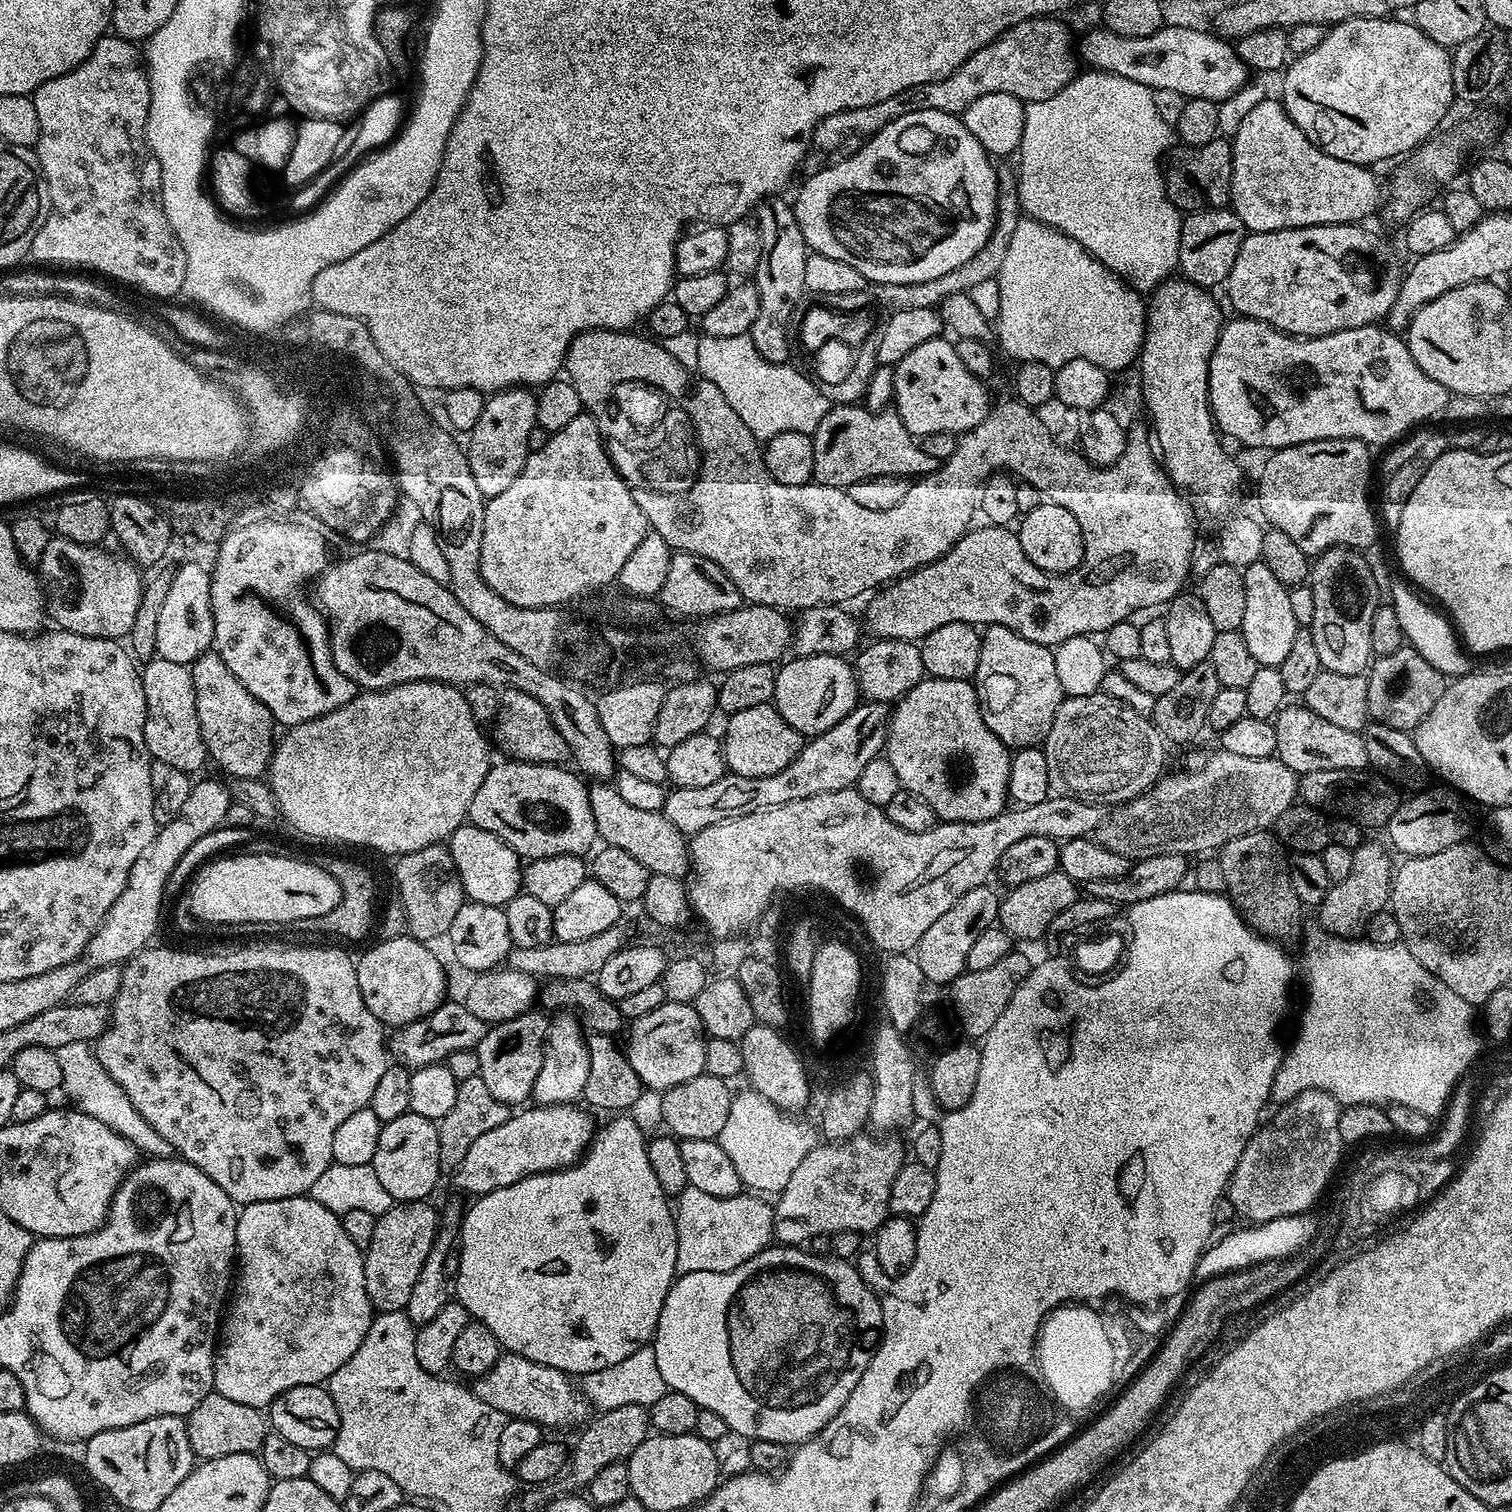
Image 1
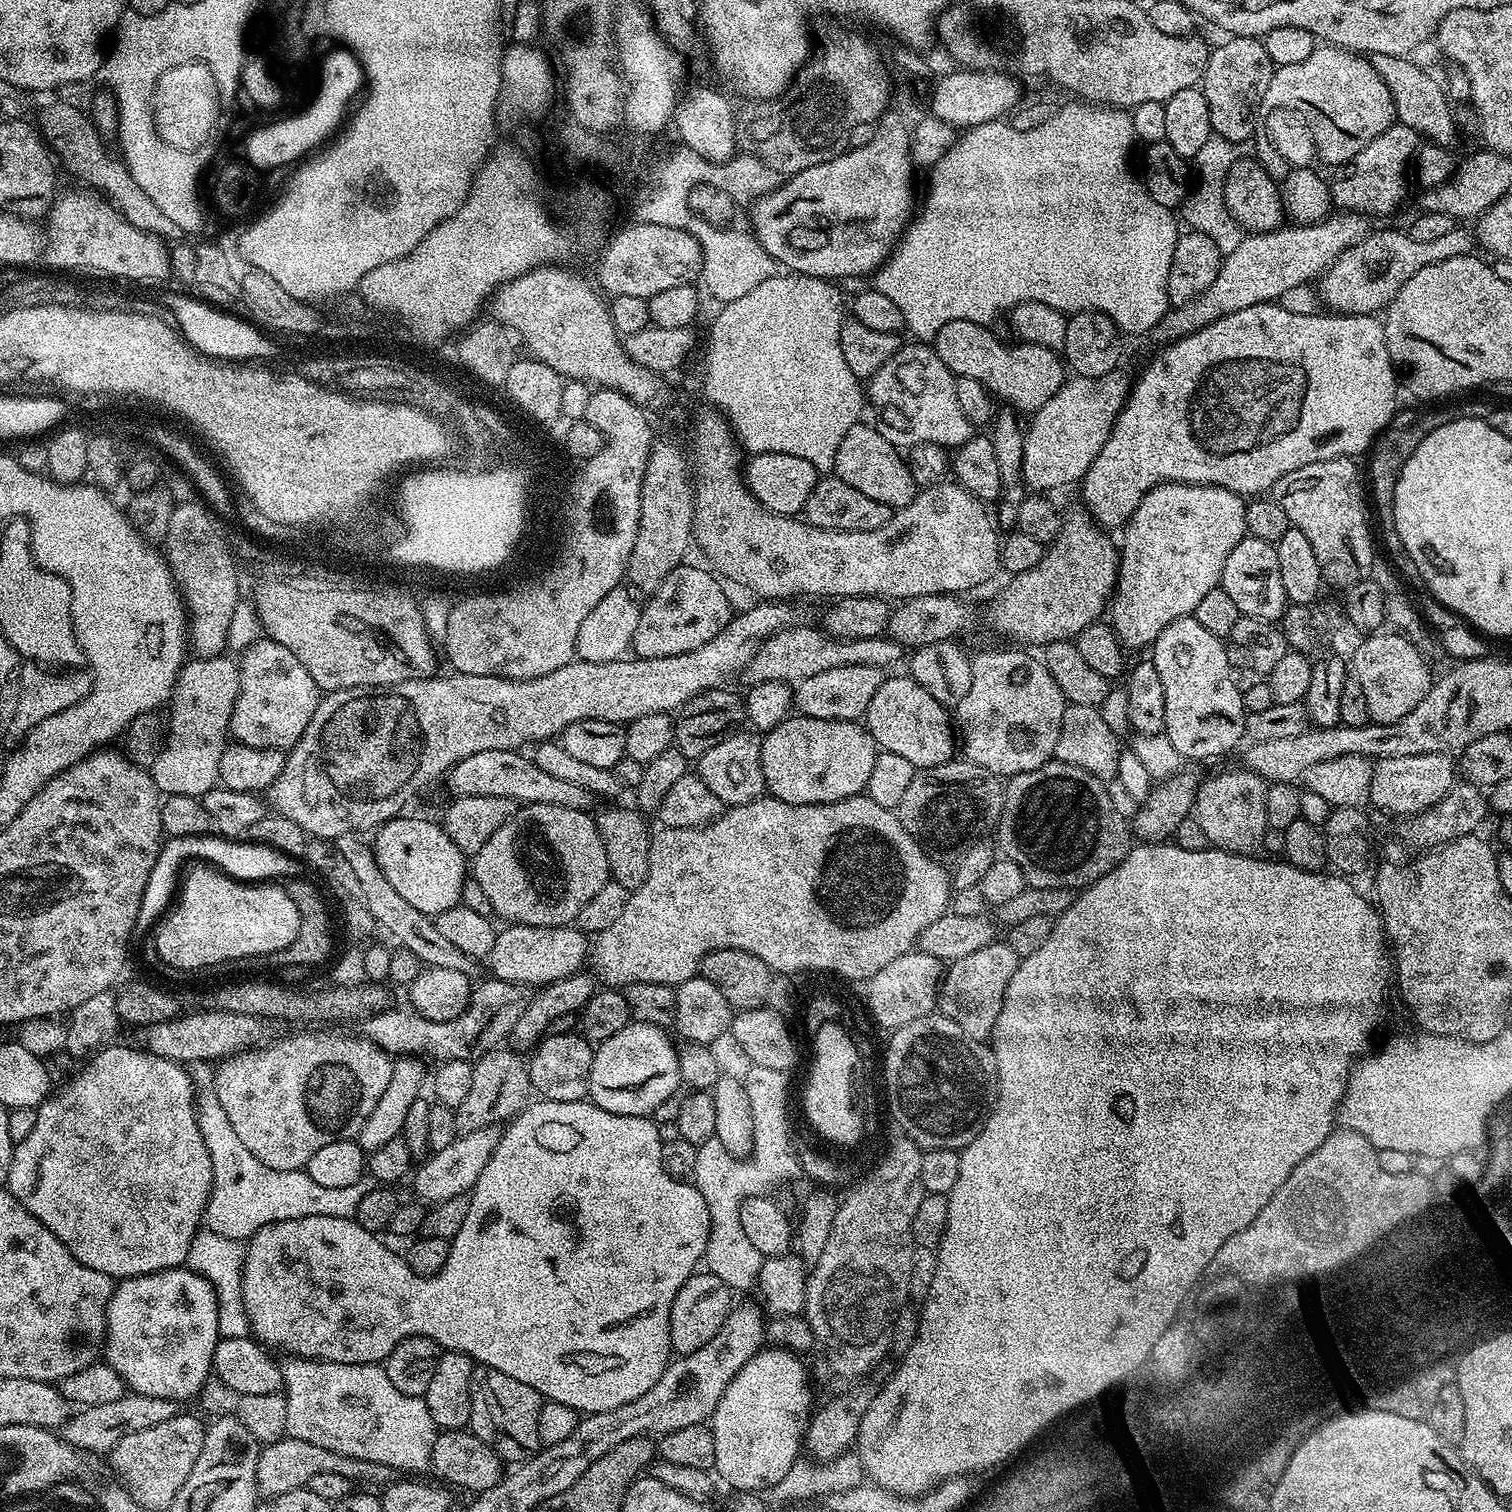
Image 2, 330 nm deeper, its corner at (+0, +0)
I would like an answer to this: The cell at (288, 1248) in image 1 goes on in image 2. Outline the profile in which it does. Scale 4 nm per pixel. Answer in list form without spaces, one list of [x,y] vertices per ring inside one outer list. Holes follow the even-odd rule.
[[[537,1099],[535,1102],[529,1103],[528,1107],[515,1117],[503,1129],[498,1146],[494,1150],[494,1154],[486,1162],[486,1166],[482,1170],[482,1174],[478,1178],[478,1182],[473,1186],[470,1193],[470,1214],[466,1214],[466,1222],[462,1222],[462,1230],[458,1230],[458,1234],[451,1240],[449,1246],[449,1257],[446,1264],[440,1272],[432,1277],[418,1277],[412,1275],[406,1270],[402,1263],[401,1257],[396,1257],[386,1245],[383,1244],[379,1235],[362,1230],[362,1226],[358,1226],[358,1222],[354,1218],[346,1216],[307,1216],[306,1218],[298,1218],[297,1220],[283,1220],[277,1224],[266,1226],[262,1230],[258,1230],[247,1241],[247,1252],[245,1254],[245,1266],[243,1269],[242,1282],[242,1298],[245,1304],[245,1314],[248,1316],[248,1326],[251,1335],[257,1341],[263,1342],[269,1349],[277,1350],[281,1348],[284,1354],[291,1354],[293,1357],[304,1357],[312,1360],[329,1360],[330,1362],[338,1362],[339,1364],[380,1364],[387,1360],[388,1355],[394,1350],[394,1346],[398,1346],[398,1342],[402,1342],[411,1336],[425,1336],[430,1338],[434,1343],[439,1344],[441,1349],[450,1352],[461,1352],[470,1357],[477,1365],[485,1364],[494,1370],[502,1370],[502,1374],[510,1374],[510,1378],[518,1378],[518,1382],[526,1382],[526,1386],[534,1386],[534,1390],[538,1390],[538,1394],[545,1400],[554,1402],[562,1402],[562,1406],[570,1406],[578,1414],[587,1414],[589,1412],[605,1412],[606,1410],[614,1410],[618,1406],[622,1406],[626,1402],[634,1402],[634,1398],[642,1398],[642,1394],[646,1394],[646,1390],[650,1390],[650,1386],[654,1386],[654,1382],[658,1382],[658,1378],[662,1378],[662,1374],[668,1369],[670,1361],[673,1359],[672,1335],[670,1334],[670,1314],[674,1306],[674,1298],[678,1298],[678,1290],[682,1290],[685,1282],[693,1276],[693,1274],[701,1267],[704,1251],[708,1245],[710,1238],[710,1210],[706,1206],[706,1198],[702,1198],[702,1194],[696,1189],[695,1183],[687,1182],[683,1184],[680,1180],[675,1180],[668,1173],[668,1168],[664,1165],[664,1144],[660,1141],[661,1129],[655,1120],[646,1116],[623,1116],[622,1114],[610,1114],[610,1110],[602,1110],[596,1104],[589,1102],[587,1099],[578,1102],[554,1102],[553,1100]]]

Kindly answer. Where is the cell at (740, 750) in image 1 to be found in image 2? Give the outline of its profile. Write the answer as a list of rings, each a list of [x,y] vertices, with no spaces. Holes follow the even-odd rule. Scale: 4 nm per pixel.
[[[793,714],[774,726],[774,730],[763,733],[760,749],[764,786],[769,797],[791,804],[829,804],[842,798],[859,796],[867,789],[878,745],[863,723],[854,720],[819,720]]]

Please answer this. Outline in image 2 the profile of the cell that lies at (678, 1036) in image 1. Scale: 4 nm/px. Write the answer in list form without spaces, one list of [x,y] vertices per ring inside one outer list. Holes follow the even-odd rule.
[[[629,1022],[622,1030],[618,1030],[618,1034],[614,1034],[614,1038],[606,1038],[606,1042],[599,1044],[592,1053],[590,1066],[588,1096],[591,1103],[602,1110],[610,1110],[610,1114],[651,1117],[653,1110],[660,1103],[666,1102],[666,1098],[677,1095],[682,1088],[678,1070],[678,1048],[675,1043],[672,1045],[668,1034],[665,1029],[653,1024]]]

